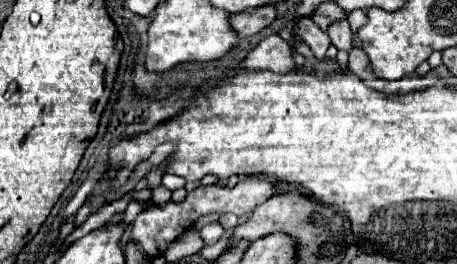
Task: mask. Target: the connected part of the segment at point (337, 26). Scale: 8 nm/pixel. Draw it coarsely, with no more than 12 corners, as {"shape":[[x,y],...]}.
{"shape":[[348,20],[328,26],[330,42],[338,50],[350,52],[352,30]]}

